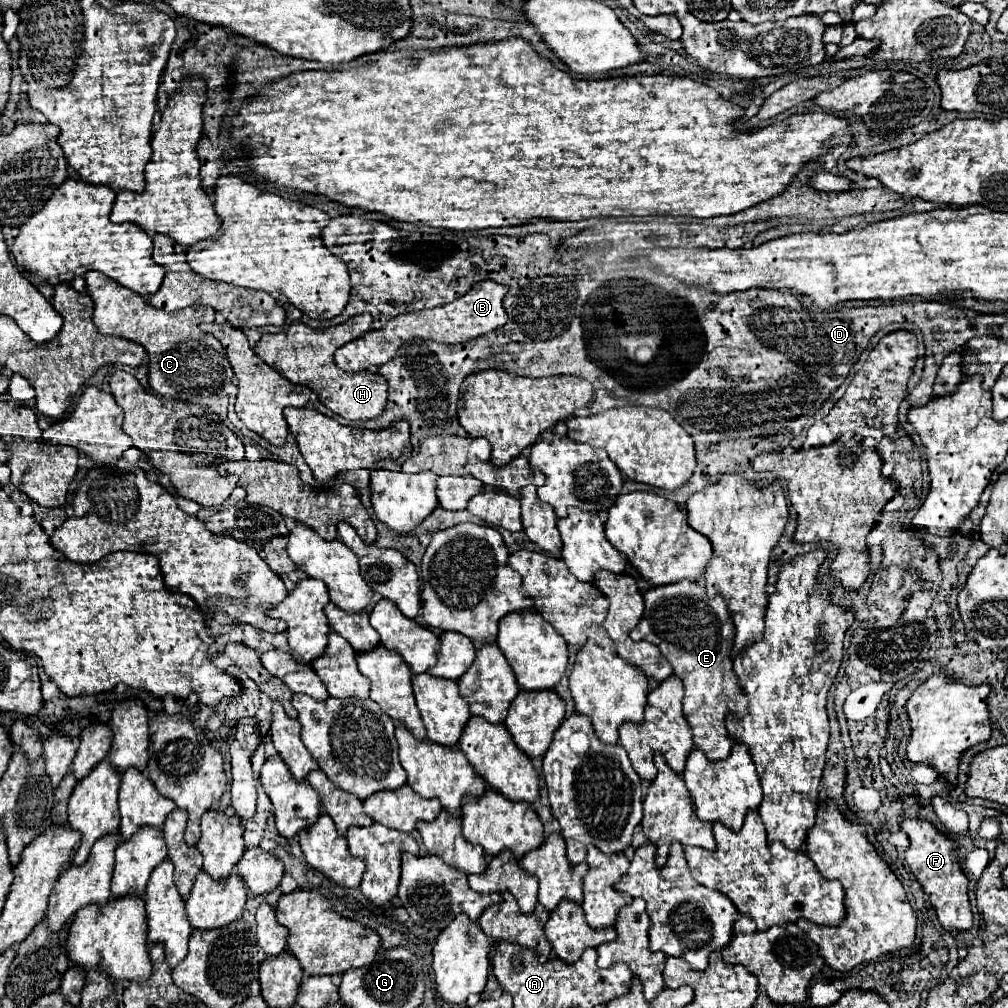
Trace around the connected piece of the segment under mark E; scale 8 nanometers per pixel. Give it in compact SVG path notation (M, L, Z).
M689 579L651 587L645 593L645 613L639 625L629 631L629 637L633 641L645 639L661 649L673 673L683 681L683 715L691 727L695 745L711 761L727 759L731 753L731 737L725 729L725 717L729 713L729 697L735 699L739 695L739 679L731 659L735 625L723 597L707 597L705 587Z

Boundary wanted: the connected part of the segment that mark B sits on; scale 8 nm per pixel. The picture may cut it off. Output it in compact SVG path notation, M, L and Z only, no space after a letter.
M481 281L475 283L463 297L435 307L435 309L423 309L413 313L403 313L399 317L393 317L385 323L385 327L377 331L367 331L355 341L349 341L347 345L339 347L335 351L335 363L343 371L361 371L361 369L377 369L379 365L391 361L395 357L395 351L401 347L401 343L411 339L431 339L439 343L465 343L473 337L485 335L487 331L499 329L507 323L507 313L503 309L503 297L509 289L505 285L499 285L495 281Z

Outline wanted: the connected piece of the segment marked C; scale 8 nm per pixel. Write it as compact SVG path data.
M87 271L87 295L93 299L93 323L103 335L119 335L141 343L149 355L149 385L169 399L193 401L201 395L213 395L215 389L231 383L233 369L223 345L209 333L201 331L201 323L213 321L215 311L203 305L185 307L179 311L161 311L151 307L139 293L115 283L103 273Z

